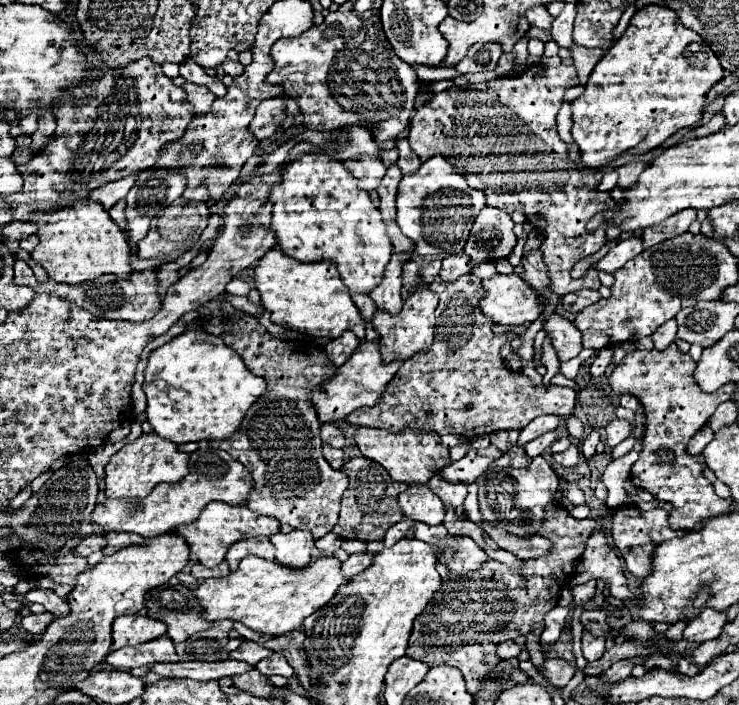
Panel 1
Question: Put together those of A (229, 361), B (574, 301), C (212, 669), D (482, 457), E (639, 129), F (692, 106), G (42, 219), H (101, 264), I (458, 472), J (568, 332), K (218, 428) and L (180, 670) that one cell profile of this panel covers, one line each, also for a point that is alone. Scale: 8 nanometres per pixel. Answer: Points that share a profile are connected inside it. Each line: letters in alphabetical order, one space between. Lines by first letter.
A K
B
C L
D I
E F
G H
J

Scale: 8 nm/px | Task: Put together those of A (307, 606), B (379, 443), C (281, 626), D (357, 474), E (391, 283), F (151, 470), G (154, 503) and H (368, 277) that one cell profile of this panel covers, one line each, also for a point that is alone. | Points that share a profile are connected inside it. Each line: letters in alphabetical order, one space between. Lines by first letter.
A C
B
D
E
F
G
H

